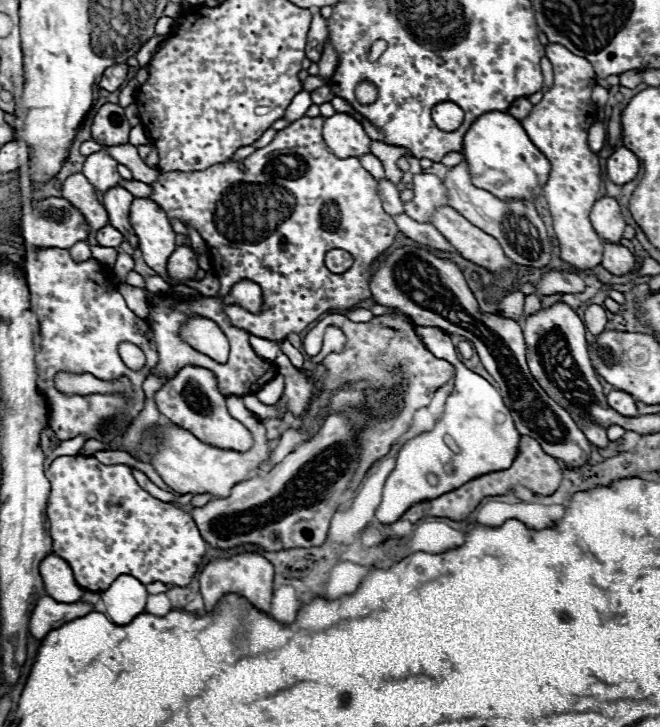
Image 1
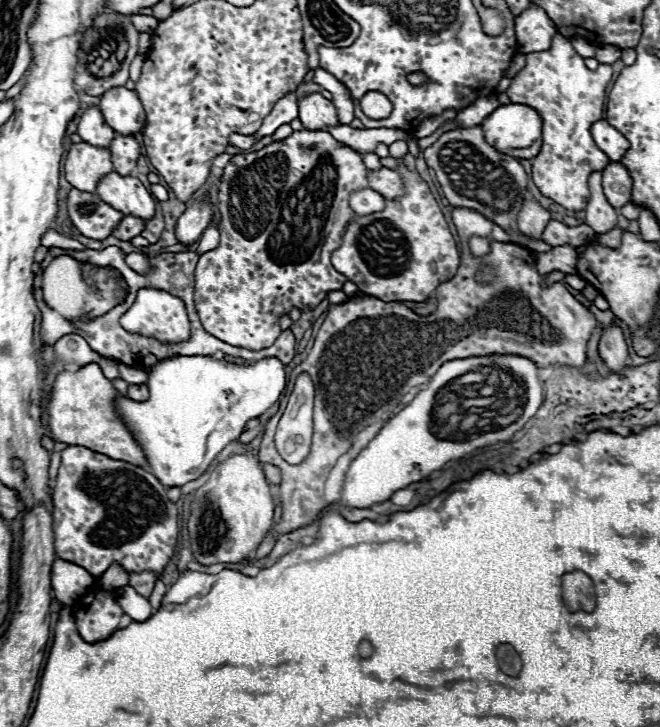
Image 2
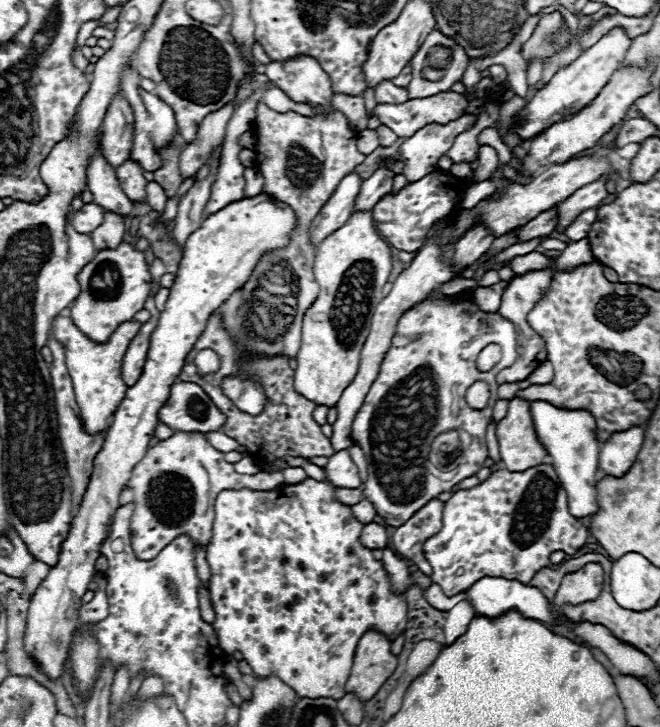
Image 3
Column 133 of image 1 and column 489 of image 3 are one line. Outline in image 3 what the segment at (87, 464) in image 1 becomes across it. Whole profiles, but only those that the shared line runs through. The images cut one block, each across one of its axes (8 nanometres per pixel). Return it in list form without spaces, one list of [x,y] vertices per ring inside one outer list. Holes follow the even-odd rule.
[[[538,464],[524,472],[500,468],[492,470],[482,484],[468,490],[458,490],[444,502],[442,530],[424,542],[424,556],[434,570],[430,576],[432,582],[436,582],[446,596],[454,596],[468,590],[484,576],[504,576],[506,580],[528,584],[540,568],[548,566],[548,556],[552,552],[562,550],[566,554],[574,554],[586,544],[588,536],[588,528],[568,512],[568,496],[552,464]]]

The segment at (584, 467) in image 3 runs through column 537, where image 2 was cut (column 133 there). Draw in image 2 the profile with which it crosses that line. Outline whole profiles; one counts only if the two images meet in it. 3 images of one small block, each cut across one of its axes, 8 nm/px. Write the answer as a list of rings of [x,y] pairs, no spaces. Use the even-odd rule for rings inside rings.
[[[178,356],[166,358],[152,368],[152,372],[148,374],[150,398],[146,402],[134,402],[120,396],[116,400],[116,408],[122,420],[132,430],[134,438],[140,442],[152,474],[166,488],[172,488],[202,476],[212,460],[222,452],[222,448],[240,438],[248,420],[260,418],[274,402],[278,402],[284,386],[286,374],[278,358],[264,358],[250,366],[238,366],[210,356]]]

